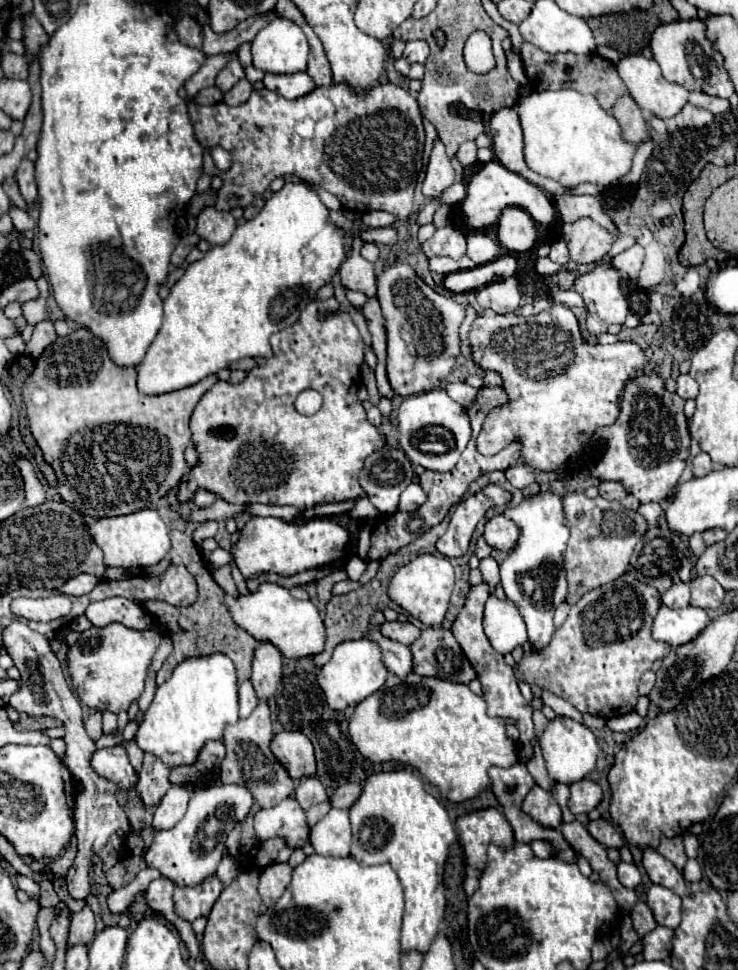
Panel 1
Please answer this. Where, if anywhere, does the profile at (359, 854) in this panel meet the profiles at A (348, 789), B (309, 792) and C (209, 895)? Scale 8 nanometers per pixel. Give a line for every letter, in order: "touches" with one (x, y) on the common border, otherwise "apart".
A: touches (357, 798)
B: apart
C: apart

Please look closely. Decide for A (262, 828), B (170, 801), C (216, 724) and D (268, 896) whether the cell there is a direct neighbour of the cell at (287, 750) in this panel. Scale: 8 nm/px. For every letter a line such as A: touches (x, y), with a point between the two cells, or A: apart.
A: apart
B: apart
C: apart
D: apart

